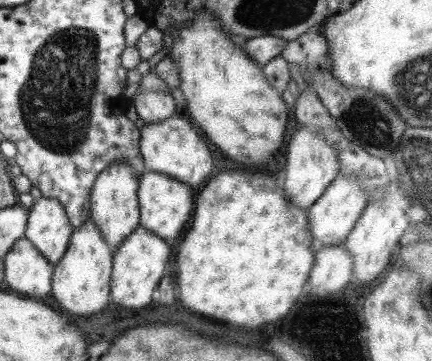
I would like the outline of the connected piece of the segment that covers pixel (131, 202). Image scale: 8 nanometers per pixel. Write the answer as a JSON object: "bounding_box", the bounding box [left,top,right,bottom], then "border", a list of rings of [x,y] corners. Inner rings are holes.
{"bounding_box":[90,161,140,252],"border":[[[111,161],[109,166],[97,175],[90,190],[90,218],[98,226],[102,237],[115,252],[116,248],[140,225],[140,204],[138,201],[138,176],[123,161]]]}

